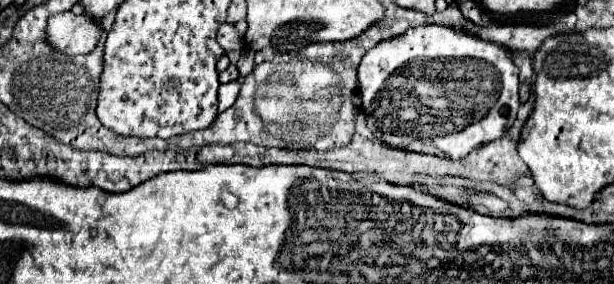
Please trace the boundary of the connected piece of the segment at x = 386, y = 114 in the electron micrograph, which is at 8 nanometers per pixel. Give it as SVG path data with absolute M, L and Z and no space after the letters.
M440 24L410 28L406 34L374 46L362 58L358 80L362 112L368 116L368 128L378 140L400 150L434 154L450 160L460 160L474 148L498 140L516 120L520 106L518 68L512 60L512 52L494 42Z

